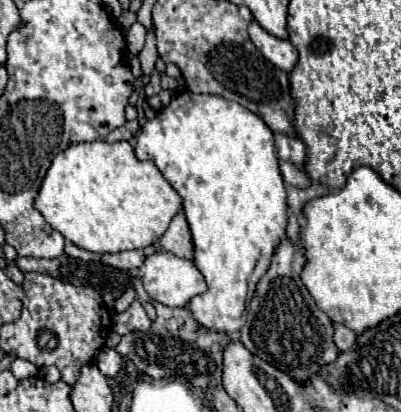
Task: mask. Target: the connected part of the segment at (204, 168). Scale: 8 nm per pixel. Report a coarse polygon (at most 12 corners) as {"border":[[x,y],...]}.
{"border":[[181,91],[135,153],[183,199],[209,331],[243,327],[287,225],[271,129]]}

